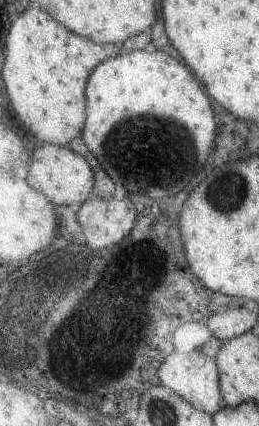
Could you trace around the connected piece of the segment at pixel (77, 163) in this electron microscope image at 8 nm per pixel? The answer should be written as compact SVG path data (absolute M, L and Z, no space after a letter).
M54 143L36 144L32 149L32 174L30 184L39 191L48 195L48 198L57 206L70 207L75 202L85 203L94 197L97 185L95 168L87 157L69 146L60 146Z

